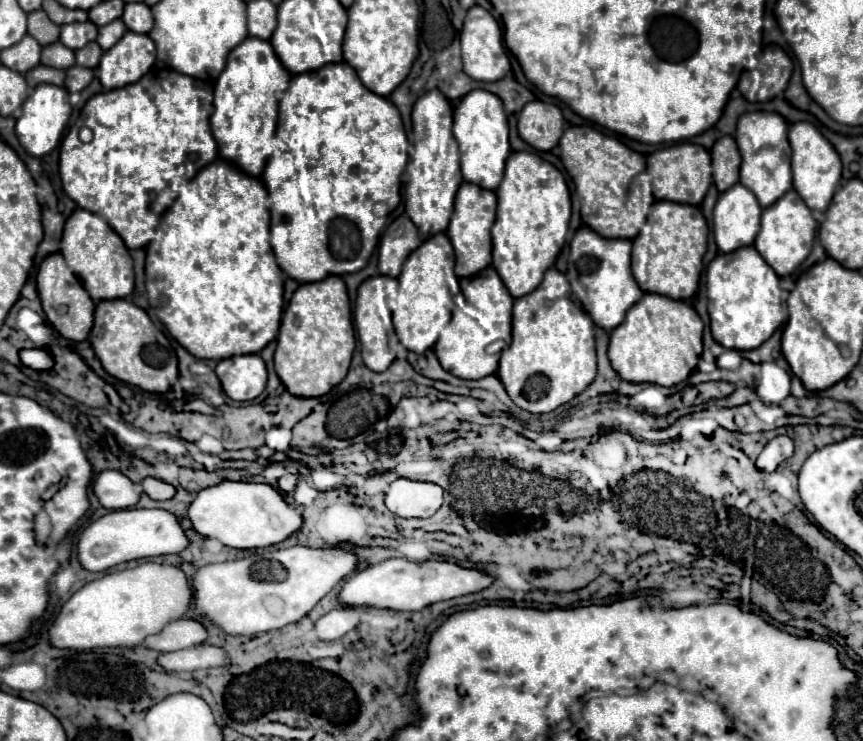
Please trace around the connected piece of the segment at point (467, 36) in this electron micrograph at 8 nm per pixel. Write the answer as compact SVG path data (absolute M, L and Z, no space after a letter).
M475 4L475 6L471 6L467 10L467 16L465 16L465 22L463 22L459 38L461 38L463 70L467 70L467 74L471 78L481 80L481 82L495 82L495 80L501 80L511 70L509 56L507 56L505 46L503 46L501 26L497 24L497 20L485 8Z

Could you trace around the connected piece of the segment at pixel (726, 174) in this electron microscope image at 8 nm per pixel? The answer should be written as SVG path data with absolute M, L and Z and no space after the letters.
M733 136L719 138L711 148L711 158L713 158L713 180L719 192L739 182L739 148L735 146Z

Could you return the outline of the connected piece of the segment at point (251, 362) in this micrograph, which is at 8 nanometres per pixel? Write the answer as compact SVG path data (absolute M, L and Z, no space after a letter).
M241 354L219 360L215 372L231 400L253 400L265 390L267 368L259 354Z

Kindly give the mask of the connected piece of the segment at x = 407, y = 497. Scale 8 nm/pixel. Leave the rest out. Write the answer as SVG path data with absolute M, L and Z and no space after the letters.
M397 478L387 488L385 504L403 518L429 518L443 504L443 488L433 482Z

